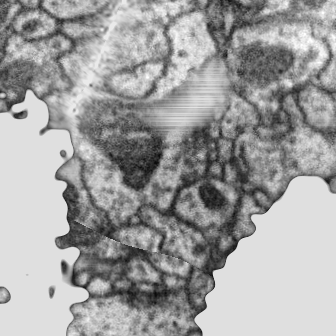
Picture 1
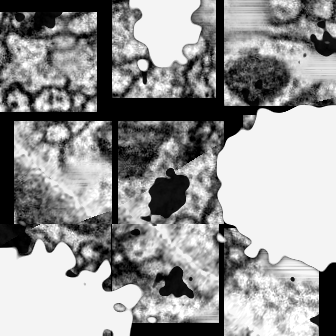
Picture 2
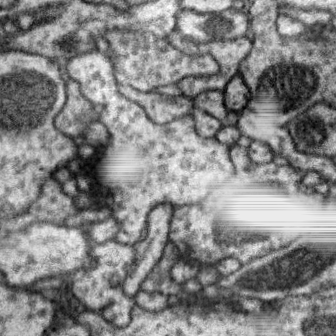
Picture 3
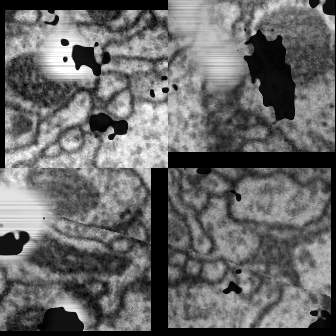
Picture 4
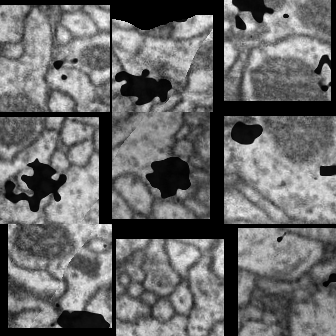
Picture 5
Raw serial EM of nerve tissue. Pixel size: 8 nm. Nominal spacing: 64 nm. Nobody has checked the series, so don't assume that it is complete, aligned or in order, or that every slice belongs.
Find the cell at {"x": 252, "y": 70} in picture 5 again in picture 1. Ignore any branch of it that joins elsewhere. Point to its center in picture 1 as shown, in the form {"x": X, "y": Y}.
{"x": 265, "y": 60}

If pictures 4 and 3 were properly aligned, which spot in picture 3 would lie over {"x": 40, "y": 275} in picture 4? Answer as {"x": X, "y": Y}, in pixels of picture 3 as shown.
{"x": 313, "y": 285}

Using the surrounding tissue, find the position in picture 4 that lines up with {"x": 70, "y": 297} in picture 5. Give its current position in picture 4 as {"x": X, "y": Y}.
{"x": 104, "y": 299}

